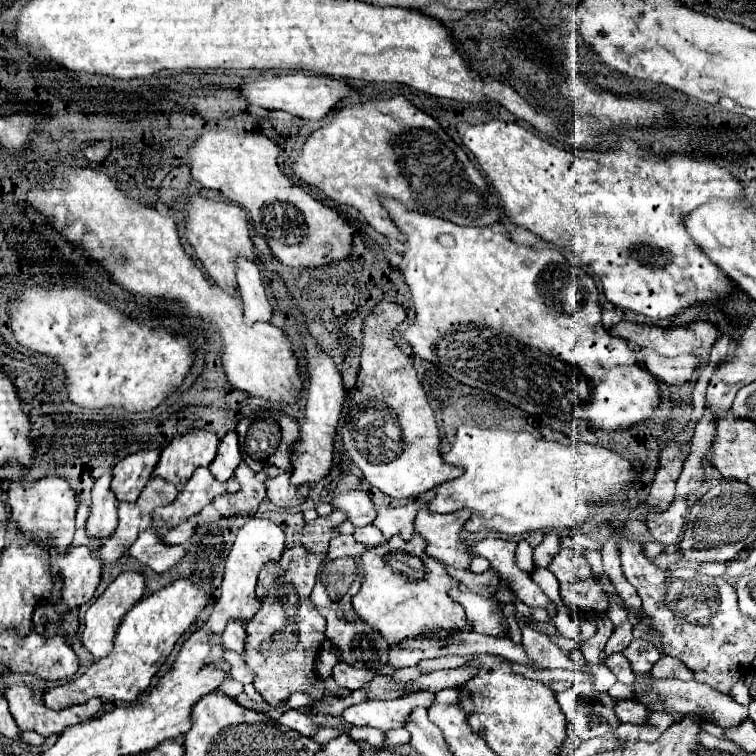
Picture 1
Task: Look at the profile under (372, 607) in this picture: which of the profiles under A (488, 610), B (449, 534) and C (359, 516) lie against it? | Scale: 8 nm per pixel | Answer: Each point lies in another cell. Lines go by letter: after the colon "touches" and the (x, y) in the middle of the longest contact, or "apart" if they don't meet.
A: touches (460, 605)
B: touches (429, 554)
C: apart

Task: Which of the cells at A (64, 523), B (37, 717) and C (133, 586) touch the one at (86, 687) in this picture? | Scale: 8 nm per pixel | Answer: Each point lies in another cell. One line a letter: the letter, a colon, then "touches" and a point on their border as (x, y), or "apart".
A: apart
B: touches (70, 705)
C: touches (119, 626)

